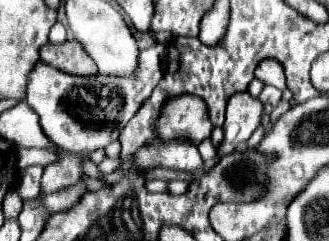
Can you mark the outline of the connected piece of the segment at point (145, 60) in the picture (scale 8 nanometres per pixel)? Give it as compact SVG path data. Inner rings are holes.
M154 44L148 50L140 52L140 74L136 78L114 78L114 76L72 76L64 74L50 64L42 62L36 64L36 68L28 74L28 84L26 84L26 102L28 106L40 116L40 126L44 134L58 144L62 150L72 150L72 152L92 152L98 148L106 148L110 142L114 142L120 136L120 130L126 126L126 122L136 114L140 104L152 94L154 86L164 78L164 54L166 54L168 44Z

